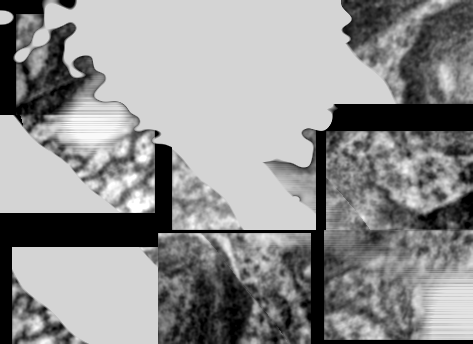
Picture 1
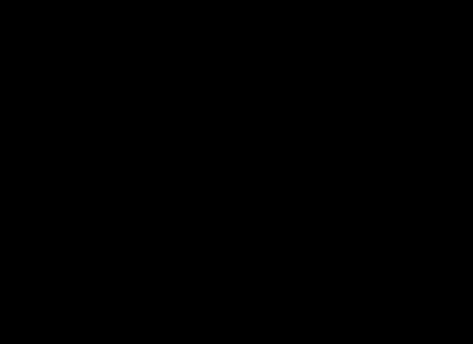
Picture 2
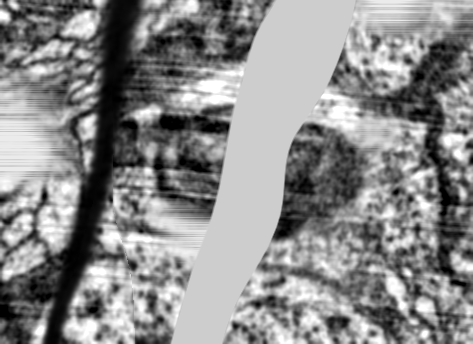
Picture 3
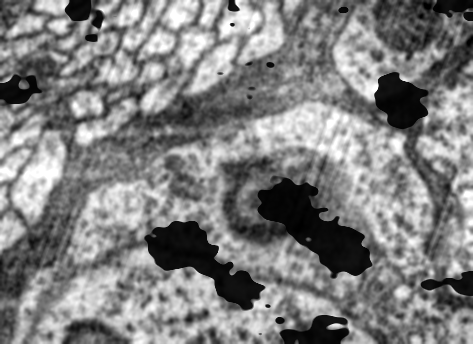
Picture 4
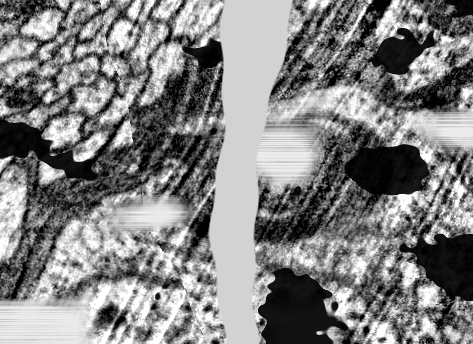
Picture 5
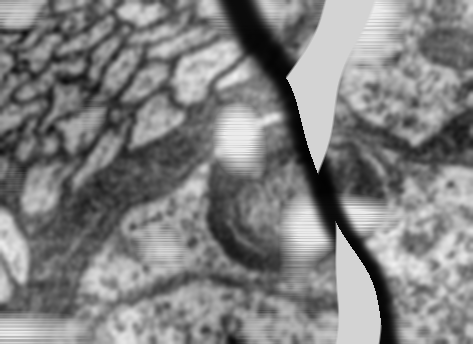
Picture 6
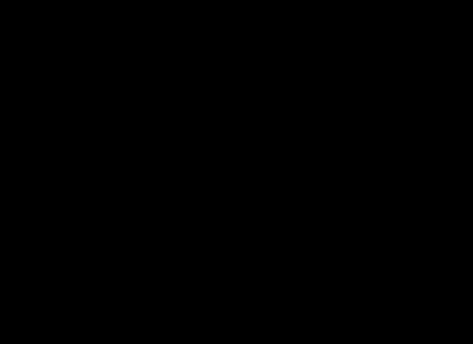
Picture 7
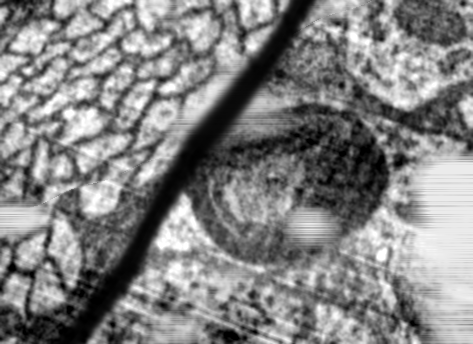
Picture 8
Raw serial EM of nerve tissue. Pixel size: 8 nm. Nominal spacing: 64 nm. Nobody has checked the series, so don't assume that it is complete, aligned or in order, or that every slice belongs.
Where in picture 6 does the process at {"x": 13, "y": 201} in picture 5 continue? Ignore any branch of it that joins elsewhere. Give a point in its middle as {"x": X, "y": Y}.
{"x": 9, "y": 240}

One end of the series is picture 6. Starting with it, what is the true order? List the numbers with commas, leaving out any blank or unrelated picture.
6, 8, 1, 5, 3, 4

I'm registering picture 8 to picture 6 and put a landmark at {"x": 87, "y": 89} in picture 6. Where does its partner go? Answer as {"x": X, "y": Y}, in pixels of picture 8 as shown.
{"x": 93, "y": 122}

